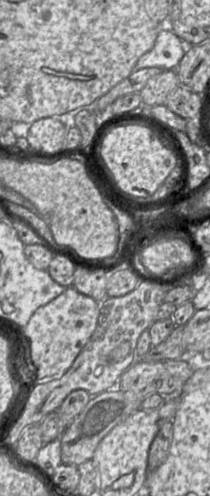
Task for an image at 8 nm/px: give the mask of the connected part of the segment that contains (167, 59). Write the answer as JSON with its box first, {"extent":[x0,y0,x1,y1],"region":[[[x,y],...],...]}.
{"extent":[134,26,186,70],"region":[[[161,26],[153,48],[142,55],[134,70],[149,67],[176,70],[186,52],[184,42],[168,27]]]}

